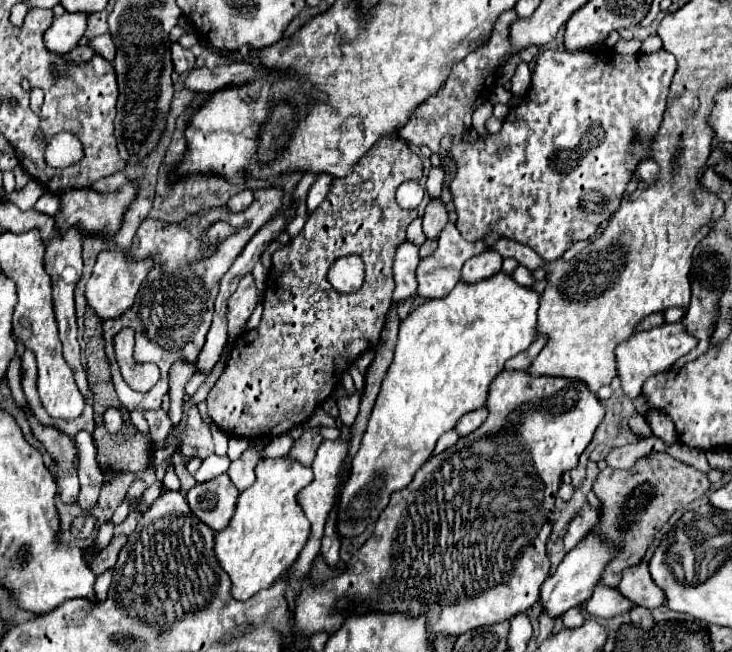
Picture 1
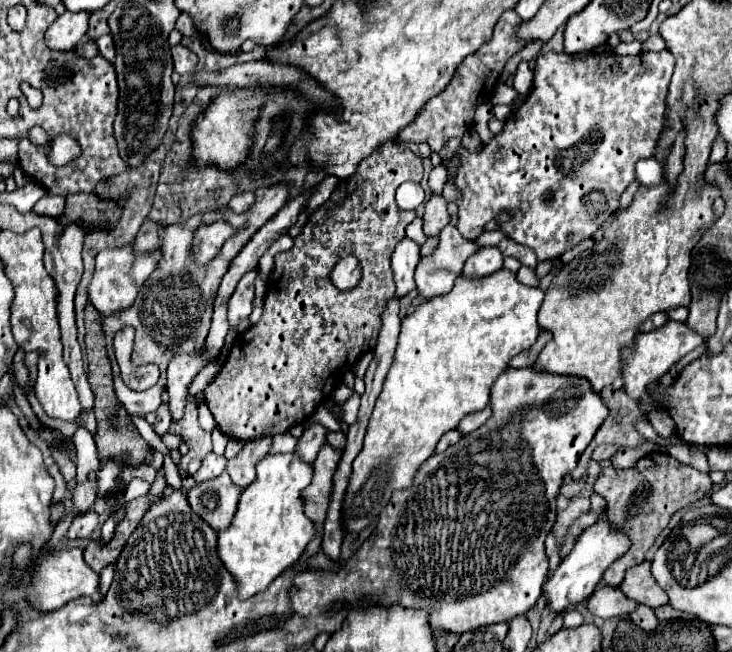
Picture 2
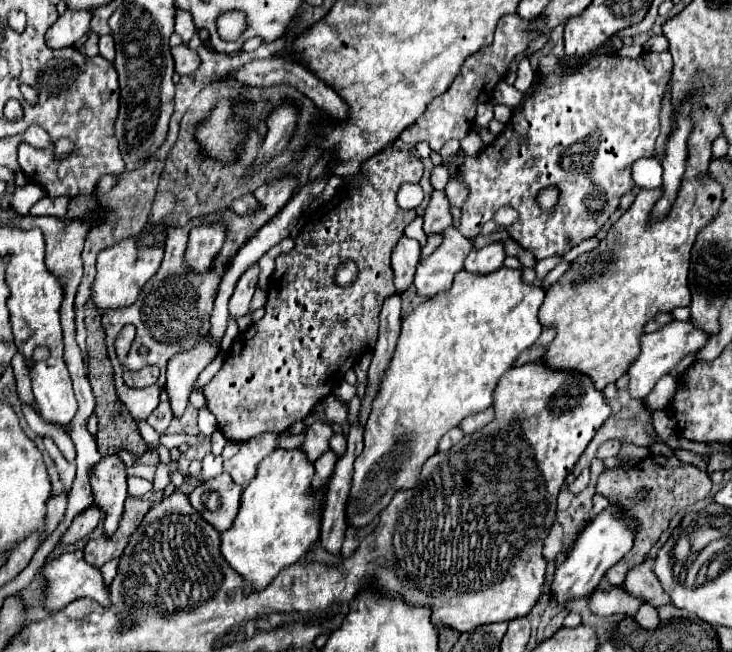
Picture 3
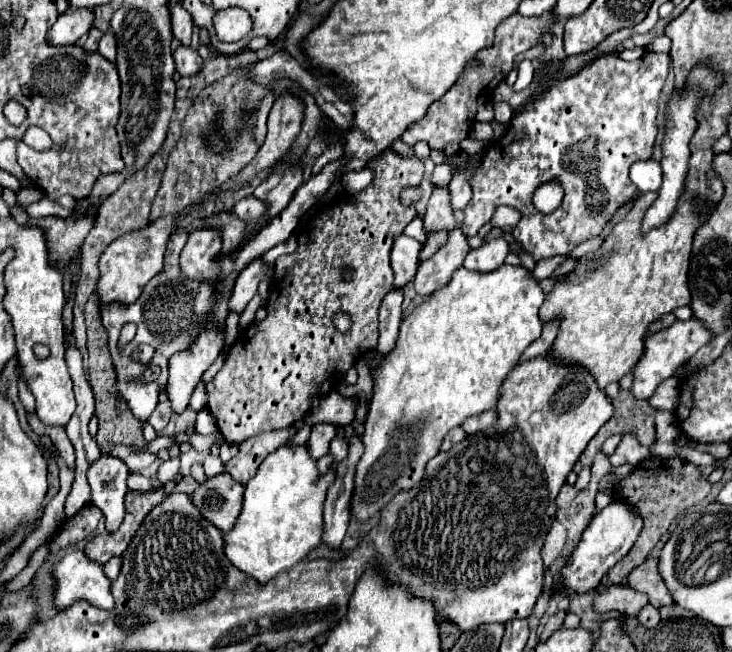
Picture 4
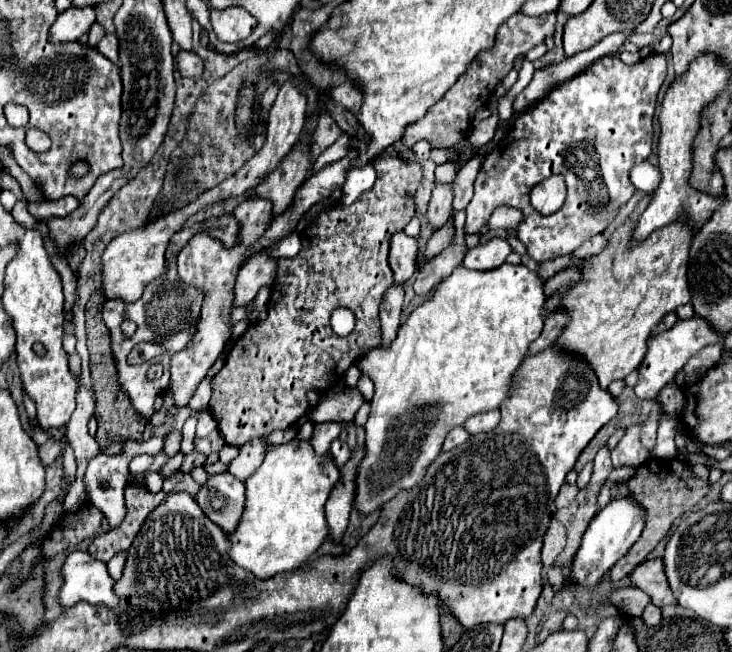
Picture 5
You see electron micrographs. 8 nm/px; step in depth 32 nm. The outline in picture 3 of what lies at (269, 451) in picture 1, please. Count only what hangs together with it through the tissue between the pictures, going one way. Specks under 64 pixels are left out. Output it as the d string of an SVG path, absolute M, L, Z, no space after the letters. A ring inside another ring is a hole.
M284 434L284 436L280 436L280 438L278 438L276 448L280 448L280 450L294 450L294 448L298 448L298 446L302 444L302 438L304 438L304 434L300 434L300 436Z

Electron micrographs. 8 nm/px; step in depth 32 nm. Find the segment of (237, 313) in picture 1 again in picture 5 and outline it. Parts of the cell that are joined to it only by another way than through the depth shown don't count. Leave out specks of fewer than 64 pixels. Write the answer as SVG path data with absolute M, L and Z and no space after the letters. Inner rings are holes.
M268 250L252 256L238 272L232 306L246 306L250 300L256 298L262 286L272 284L272 278L276 278L276 260L268 258Z

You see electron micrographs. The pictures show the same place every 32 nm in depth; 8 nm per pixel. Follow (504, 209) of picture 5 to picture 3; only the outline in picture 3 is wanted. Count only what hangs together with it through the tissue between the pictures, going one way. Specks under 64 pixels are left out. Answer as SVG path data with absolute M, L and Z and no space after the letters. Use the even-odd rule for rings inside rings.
M500 208L498 212L496 212L496 216L494 216L494 222L498 224L498 226L508 226L508 224L512 224L516 220L516 210L512 210L512 208Z

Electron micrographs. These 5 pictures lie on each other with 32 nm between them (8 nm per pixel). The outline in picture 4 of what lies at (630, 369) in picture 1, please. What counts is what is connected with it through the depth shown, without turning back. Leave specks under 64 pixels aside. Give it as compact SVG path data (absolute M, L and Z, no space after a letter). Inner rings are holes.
M676 320L672 326L656 332L656 334L648 334L646 340L644 340L644 354L640 356L640 360L636 362L636 366L632 368L632 376L634 376L634 382L632 382L632 388L630 392L636 396L636 398L650 398L656 390L656 386L664 380L664 378L670 378L674 376L676 368L686 362L688 358L692 358L704 344L708 344L712 340L712 332L708 332L704 328L704 324L700 320L686 320L686 322L680 322Z

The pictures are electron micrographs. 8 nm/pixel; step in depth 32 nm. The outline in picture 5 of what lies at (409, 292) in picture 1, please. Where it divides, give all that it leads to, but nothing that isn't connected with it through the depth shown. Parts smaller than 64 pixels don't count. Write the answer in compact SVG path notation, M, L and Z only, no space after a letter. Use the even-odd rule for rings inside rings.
M404 232L392 236L390 242L390 268L394 272L394 284L404 284L416 272L418 242Z

